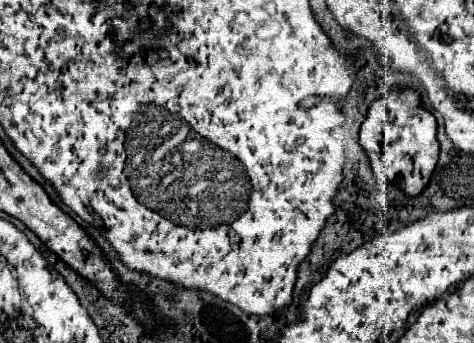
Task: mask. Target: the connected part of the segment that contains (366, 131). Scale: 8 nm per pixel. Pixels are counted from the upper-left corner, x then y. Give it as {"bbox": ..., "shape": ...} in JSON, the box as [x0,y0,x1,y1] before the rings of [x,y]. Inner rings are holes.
{"bbox":[359,90,439,196],"shape":[[[391,90],[383,98],[375,100],[369,108],[365,122],[361,124],[359,144],[365,150],[373,176],[379,184],[379,174],[387,174],[387,180],[393,182],[407,196],[419,196],[437,166],[439,144],[435,138],[437,120],[431,112],[421,108],[419,94],[415,90]]]}

